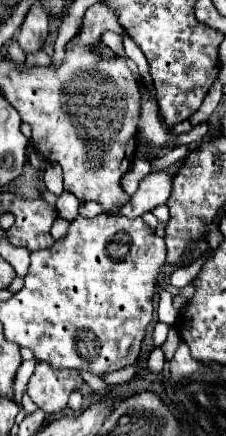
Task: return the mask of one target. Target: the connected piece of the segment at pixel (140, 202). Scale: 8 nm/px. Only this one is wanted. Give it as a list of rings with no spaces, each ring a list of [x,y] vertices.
[[[161,169],[161,171],[149,173],[139,183],[137,193],[131,197],[131,201],[119,213],[129,217],[129,219],[133,219],[133,217],[141,217],[145,211],[155,209],[157,205],[163,205],[171,195],[173,177],[175,175],[169,169]]]

